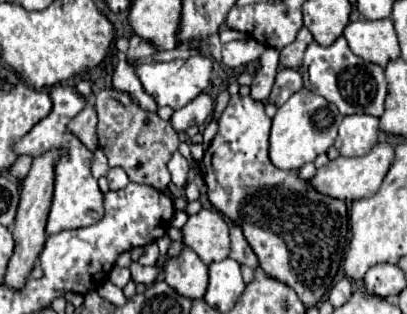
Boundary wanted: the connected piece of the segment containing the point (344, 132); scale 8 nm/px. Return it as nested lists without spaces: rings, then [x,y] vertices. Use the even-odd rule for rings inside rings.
[[[369,115],[343,117],[335,147],[343,157],[361,157],[373,149],[379,137],[379,119]]]

